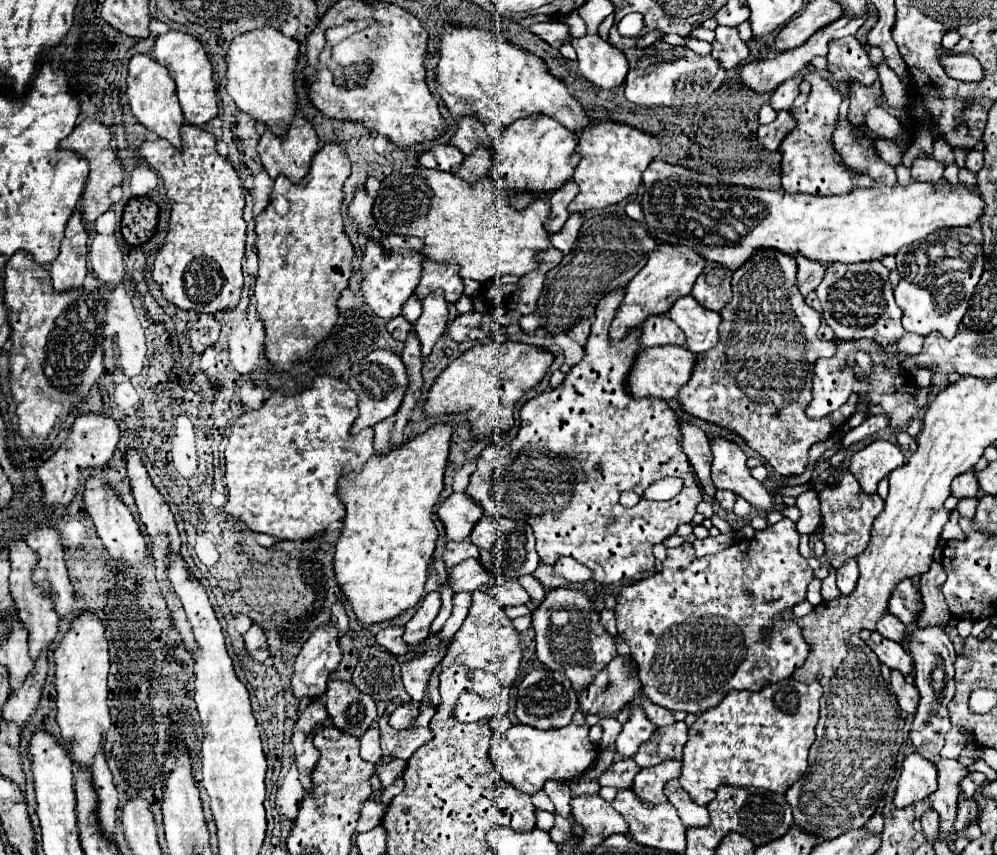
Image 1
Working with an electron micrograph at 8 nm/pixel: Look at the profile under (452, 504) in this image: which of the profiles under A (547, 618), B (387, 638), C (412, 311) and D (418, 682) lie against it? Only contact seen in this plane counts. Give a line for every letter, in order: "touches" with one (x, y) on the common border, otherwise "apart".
A: apart
B: apart
C: apart
D: apart

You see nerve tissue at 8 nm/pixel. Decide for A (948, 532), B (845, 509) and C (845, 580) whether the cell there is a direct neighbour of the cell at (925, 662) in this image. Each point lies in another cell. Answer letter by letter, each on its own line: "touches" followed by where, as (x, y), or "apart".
A: apart
B: apart
C: apart

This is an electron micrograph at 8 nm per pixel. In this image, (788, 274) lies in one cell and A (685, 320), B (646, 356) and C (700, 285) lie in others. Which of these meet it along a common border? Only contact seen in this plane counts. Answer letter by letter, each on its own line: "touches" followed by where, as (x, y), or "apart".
A: touches (718, 336)
B: touches (690, 376)
C: touches (731, 293)

